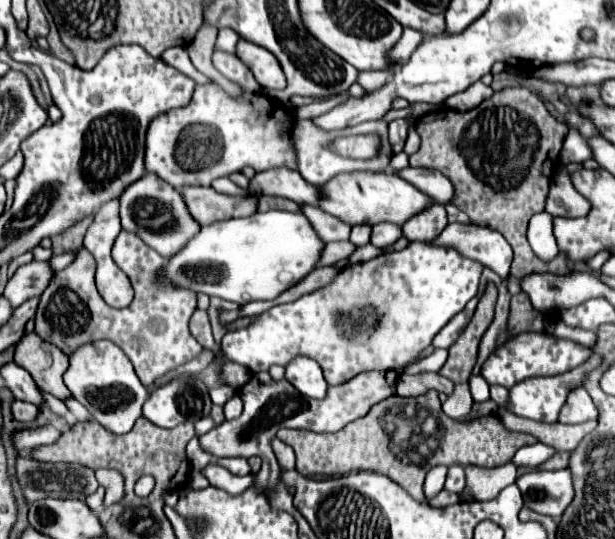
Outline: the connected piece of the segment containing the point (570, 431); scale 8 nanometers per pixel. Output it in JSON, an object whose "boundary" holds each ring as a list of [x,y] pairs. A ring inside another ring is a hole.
{"boundary":[[[491,386],[491,400],[495,400],[499,404],[499,418],[503,420],[503,424],[509,430],[531,434],[541,444],[547,444],[547,446],[551,446],[555,450],[567,450],[567,452],[575,450],[577,444],[581,442],[581,438],[587,436],[597,426],[597,420],[587,420],[587,422],[581,422],[581,424],[561,424],[561,422],[539,424],[535,420],[513,416],[513,414],[509,414],[505,410],[507,394],[509,394],[507,388]]]}

